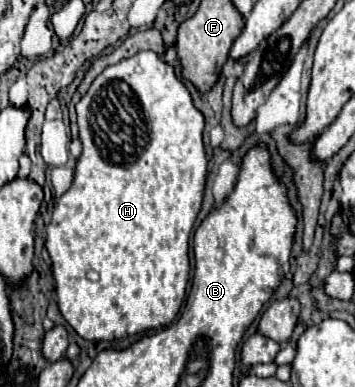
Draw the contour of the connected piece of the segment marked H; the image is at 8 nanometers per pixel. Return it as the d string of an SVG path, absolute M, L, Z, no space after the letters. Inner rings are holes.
M139 51L129 59L121 59L119 63L105 67L91 83L89 91L75 105L75 109L77 109L77 127L79 127L83 153L77 159L75 179L71 187L59 197L53 209L51 223L47 225L47 239L45 239L45 247L53 261L53 277L55 277L59 311L65 317L65 321L87 341L115 341L125 335L167 327L179 315L185 299L187 283L189 283L189 235L193 231L197 213L201 211L205 179L207 179L207 157L203 147L205 117L193 105L191 93L185 87L185 83L175 75L175 69L167 65L155 51Z

